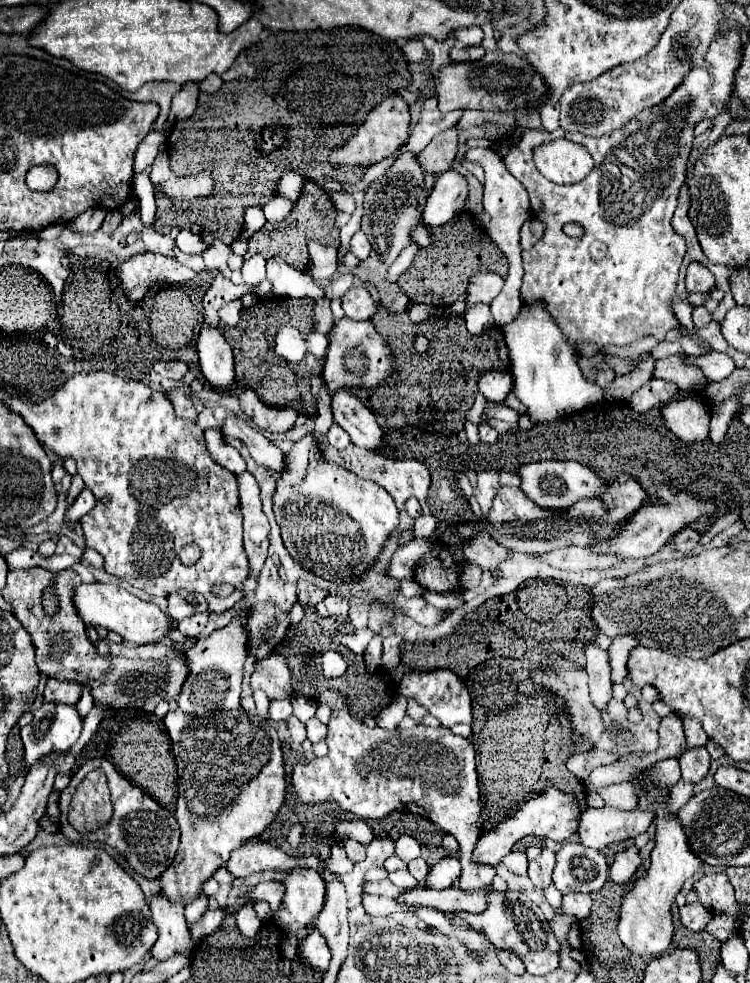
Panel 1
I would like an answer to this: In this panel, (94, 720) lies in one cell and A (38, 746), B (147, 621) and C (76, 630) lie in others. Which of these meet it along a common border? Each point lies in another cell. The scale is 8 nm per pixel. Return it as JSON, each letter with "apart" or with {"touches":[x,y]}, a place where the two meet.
{"A":{"touches":[78,737]},"B":"apart","C":{"touches":[100,708]}}

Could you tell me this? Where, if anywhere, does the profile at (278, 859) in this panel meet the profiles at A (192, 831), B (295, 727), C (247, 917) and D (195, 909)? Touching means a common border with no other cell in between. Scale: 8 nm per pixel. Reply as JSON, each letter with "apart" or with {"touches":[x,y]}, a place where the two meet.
{"A":{"touches":[237,847]},"B":"apart","C":"apart","D":"apart"}

